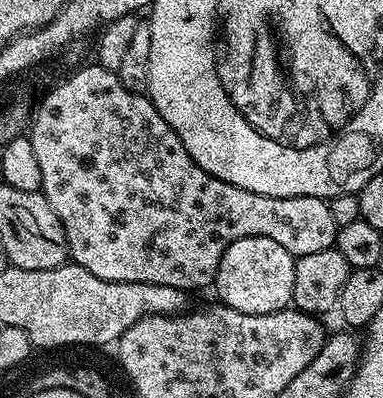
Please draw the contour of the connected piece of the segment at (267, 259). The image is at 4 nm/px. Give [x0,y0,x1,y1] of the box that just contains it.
[213,239,296,315]

